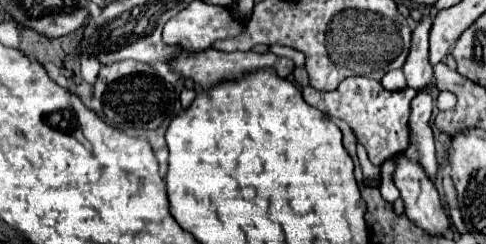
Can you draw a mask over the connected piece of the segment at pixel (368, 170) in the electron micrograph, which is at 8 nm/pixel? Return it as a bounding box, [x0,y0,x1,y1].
[358,143,380,177]

